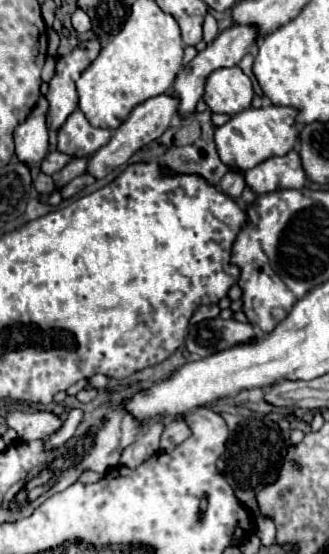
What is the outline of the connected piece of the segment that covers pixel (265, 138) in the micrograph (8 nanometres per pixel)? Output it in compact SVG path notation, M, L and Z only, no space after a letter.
M265 106L265 108L247 108L235 114L227 124L219 126L215 132L217 152L231 170L237 168L241 172L265 162L271 156L285 156L289 154L299 142L299 130L295 124L299 110L297 108L283 108L283 106Z

